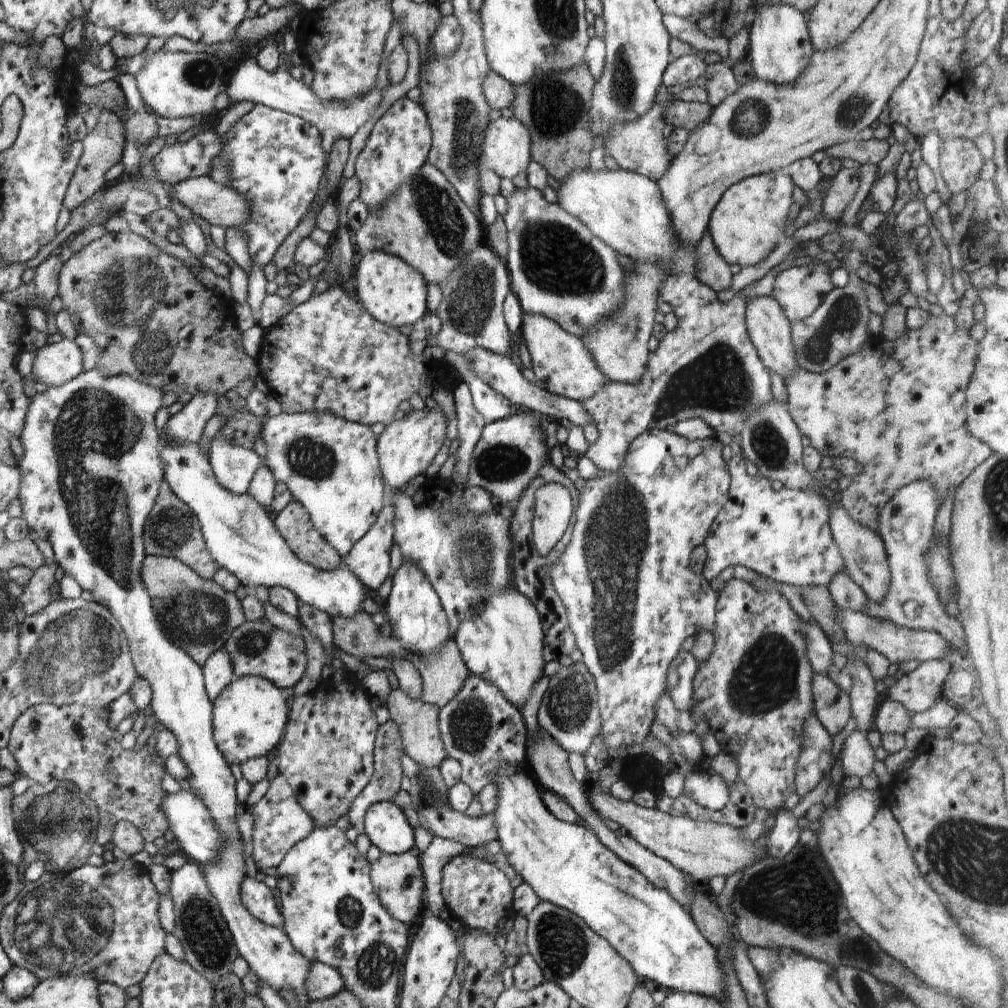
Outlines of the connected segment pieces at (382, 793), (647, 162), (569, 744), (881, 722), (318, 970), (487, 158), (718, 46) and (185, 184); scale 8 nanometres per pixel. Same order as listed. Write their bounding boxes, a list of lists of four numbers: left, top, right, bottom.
[[348,720,406,835],[606,86,676,181],[537,662,602,755],[874,700,913,735],[304,962,344,1000],[481,117,532,179],[663,14,735,69],[167,176,250,230]]

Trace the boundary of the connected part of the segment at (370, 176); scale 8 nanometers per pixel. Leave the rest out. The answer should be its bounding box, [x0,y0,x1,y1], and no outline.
[356,96,432,212]

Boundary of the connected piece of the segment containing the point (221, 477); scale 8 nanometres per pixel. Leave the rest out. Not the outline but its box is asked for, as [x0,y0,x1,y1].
[208,435,262,494]

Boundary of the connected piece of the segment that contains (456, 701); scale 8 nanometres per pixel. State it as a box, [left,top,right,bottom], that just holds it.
[438,673,530,796]

